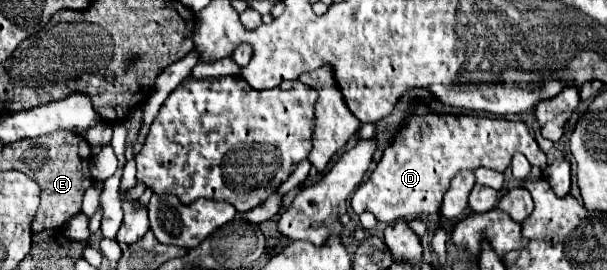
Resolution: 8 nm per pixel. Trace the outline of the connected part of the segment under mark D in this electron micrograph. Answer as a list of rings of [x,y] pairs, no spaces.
[[[416,99],[412,103],[412,109],[414,109],[412,115],[408,117],[408,121],[404,121],[398,135],[384,149],[384,155],[376,165],[376,169],[370,173],[368,181],[364,181],[352,195],[350,205],[356,215],[370,211],[384,223],[398,223],[406,219],[416,219],[420,215],[422,217],[430,217],[434,213],[438,215],[442,199],[450,187],[450,181],[456,177],[456,173],[460,173],[462,169],[474,171],[478,167],[504,171],[510,165],[512,155],[518,151],[524,153],[534,167],[540,167],[542,171],[546,169],[546,153],[540,149],[536,139],[530,135],[526,123],[522,121],[490,119],[482,115],[436,115],[428,109],[428,105],[422,99]]]

